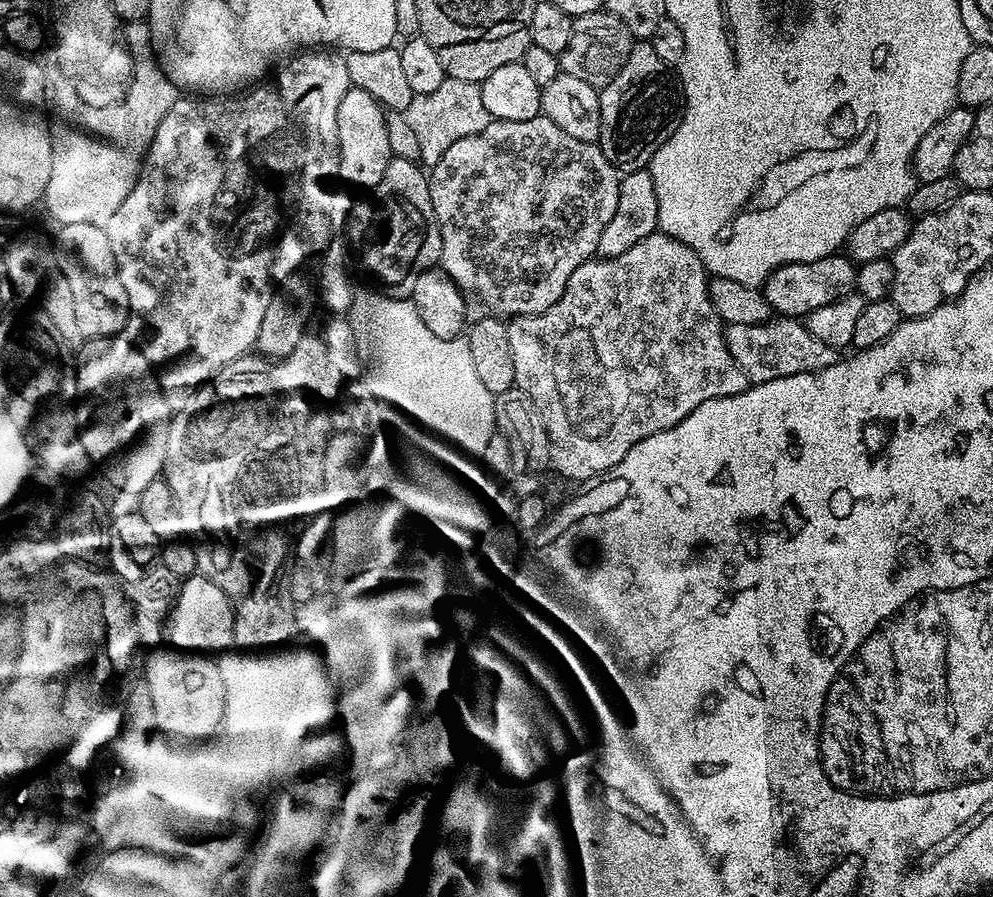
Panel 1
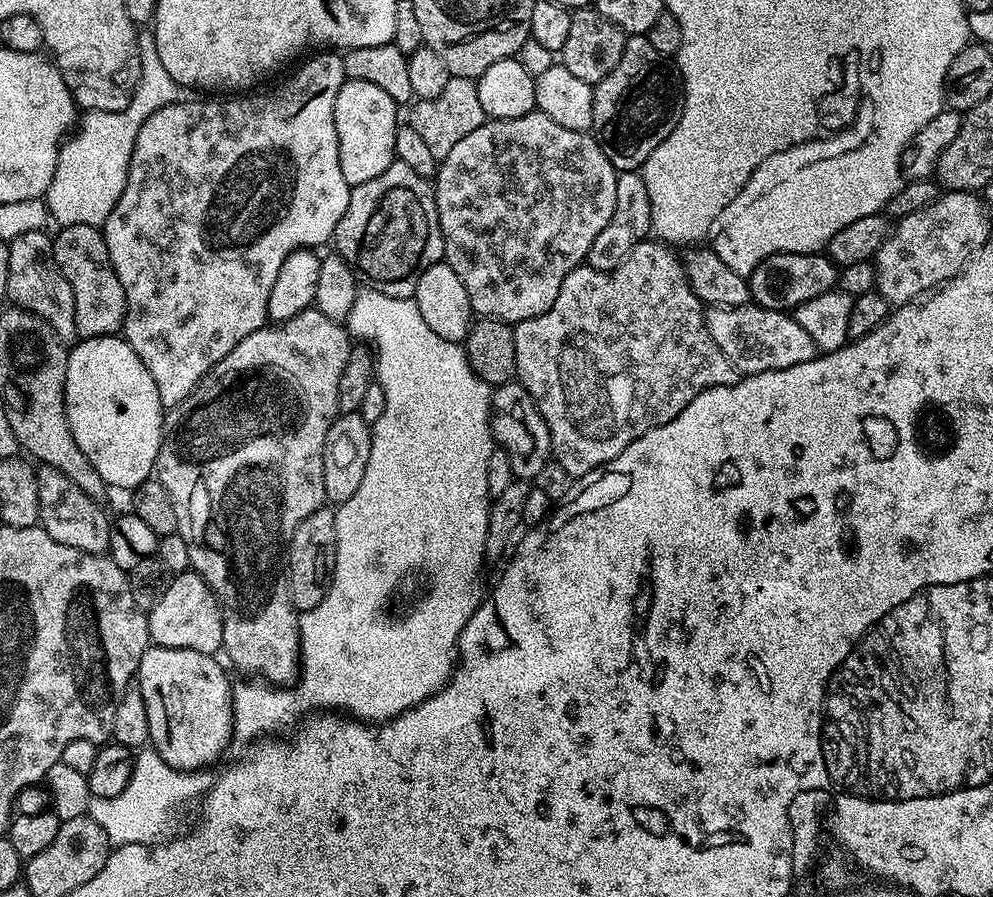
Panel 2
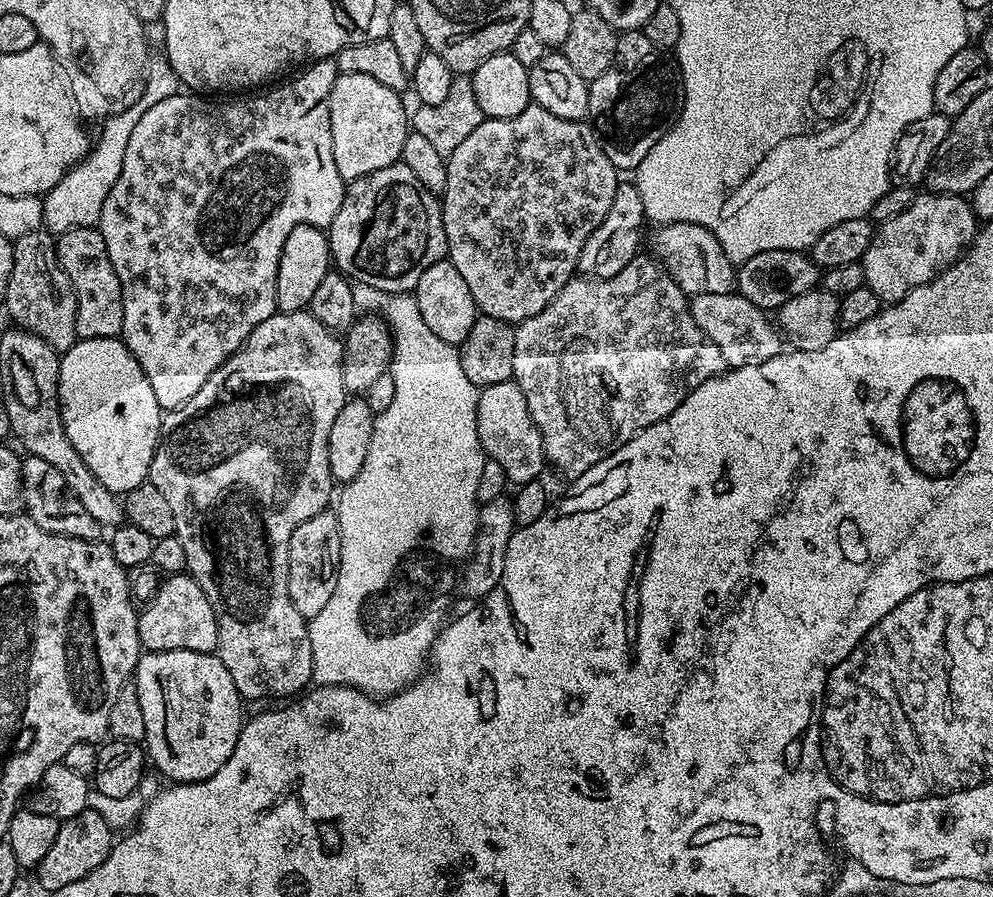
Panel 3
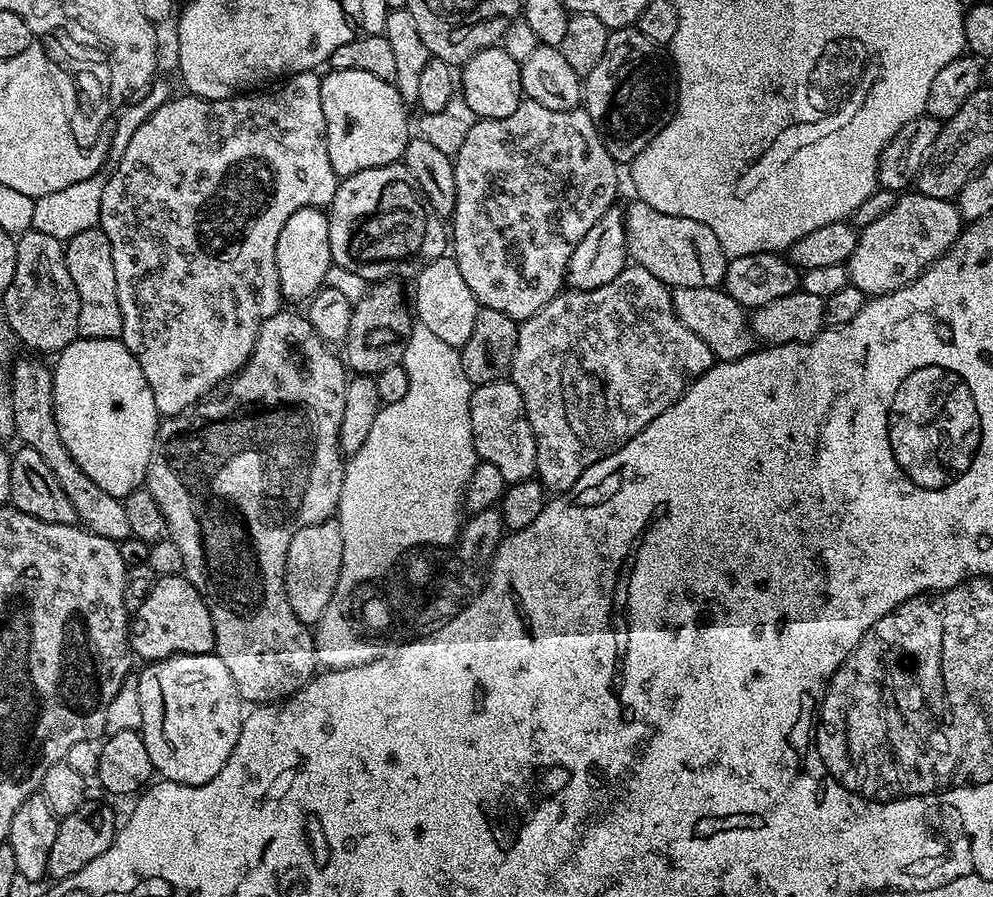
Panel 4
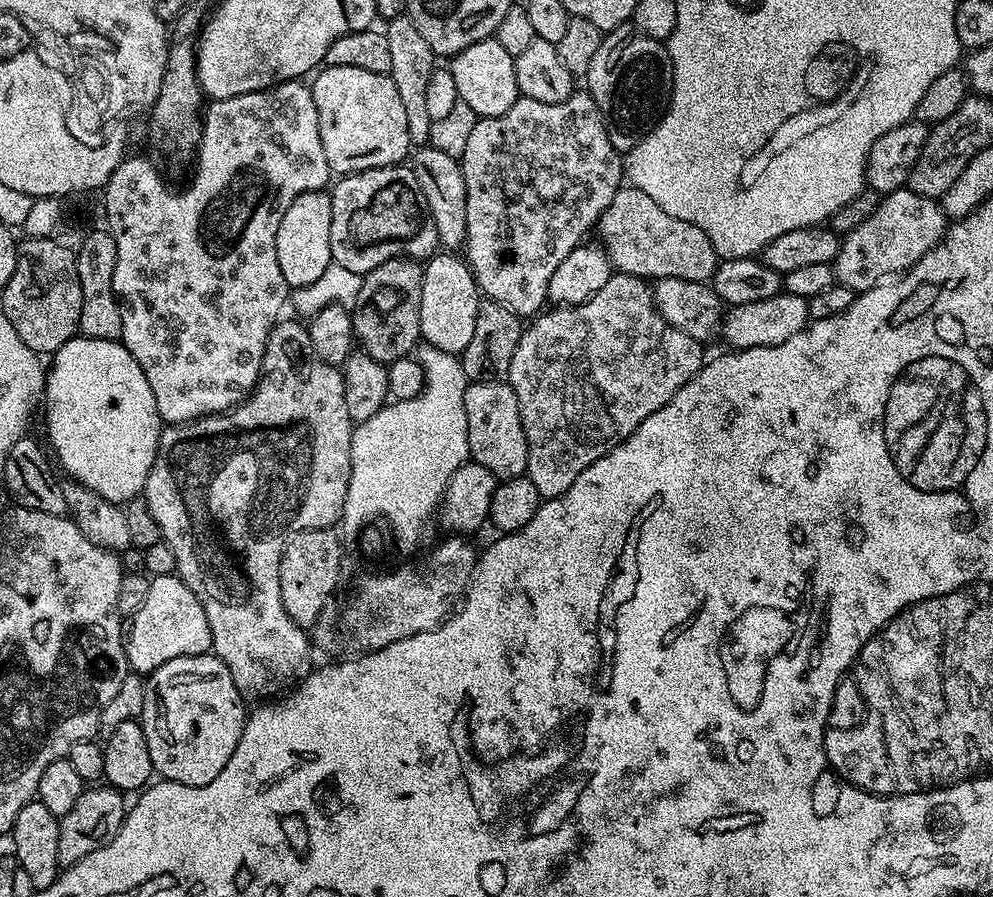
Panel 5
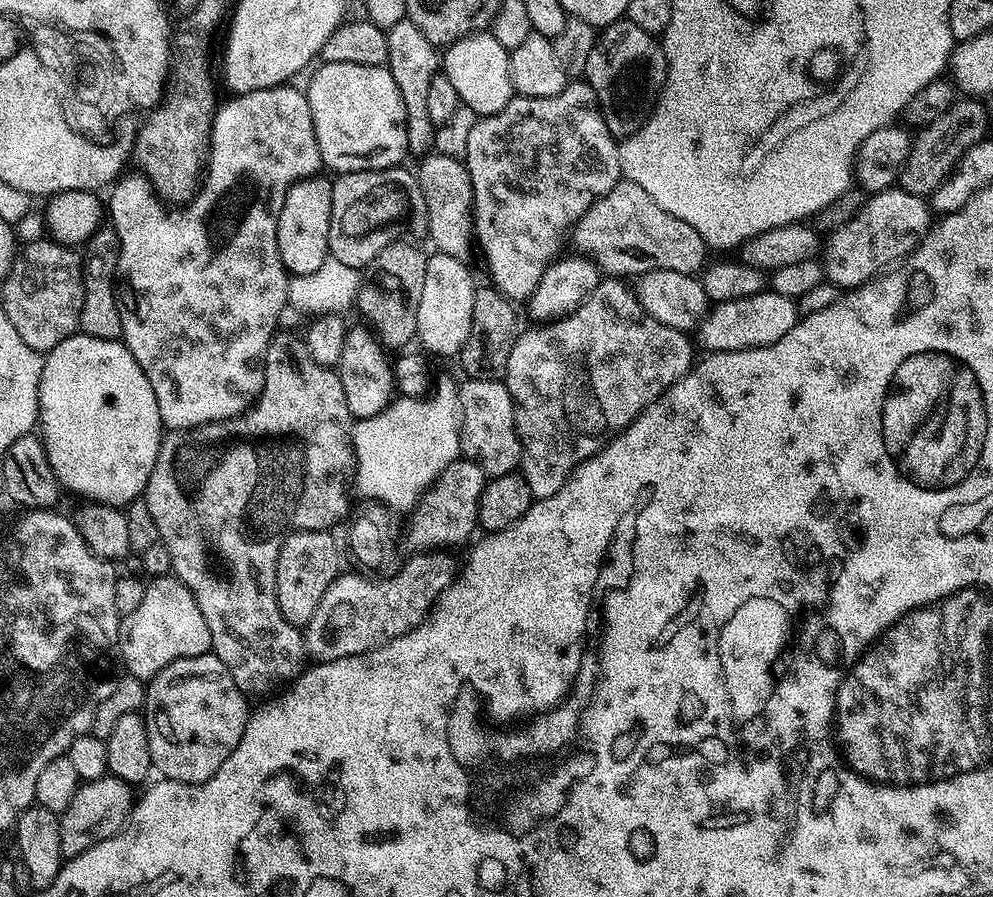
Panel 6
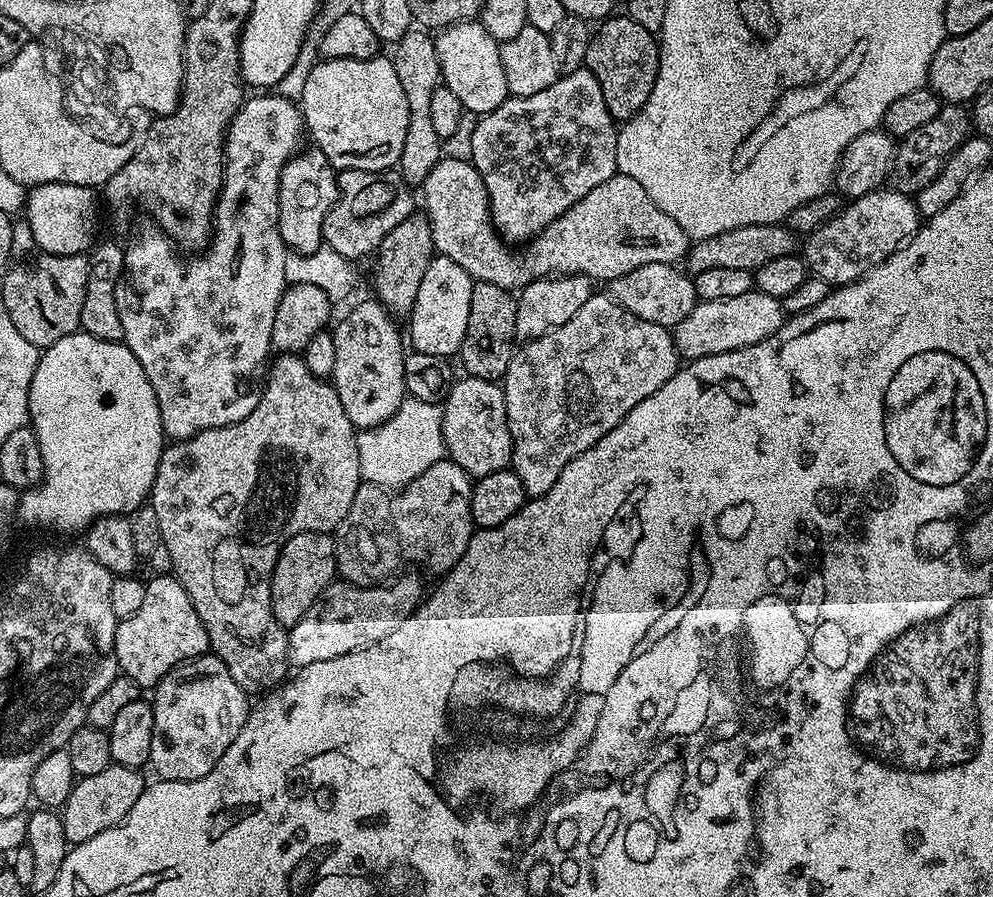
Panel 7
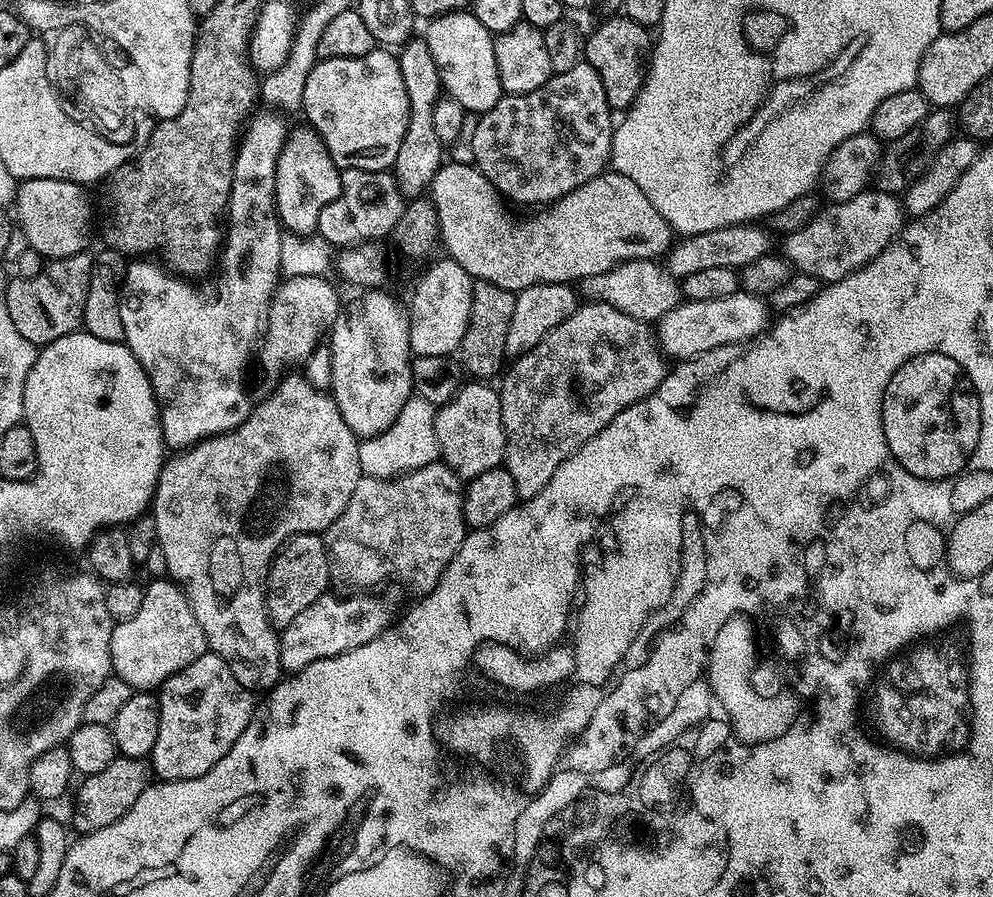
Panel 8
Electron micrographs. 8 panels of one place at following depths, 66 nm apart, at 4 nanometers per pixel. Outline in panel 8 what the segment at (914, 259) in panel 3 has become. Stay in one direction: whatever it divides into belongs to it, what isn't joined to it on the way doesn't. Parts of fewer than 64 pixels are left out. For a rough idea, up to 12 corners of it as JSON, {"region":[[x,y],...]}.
{"region":[[891,192],[821,207],[783,259],[822,282],[863,268],[906,223]]}

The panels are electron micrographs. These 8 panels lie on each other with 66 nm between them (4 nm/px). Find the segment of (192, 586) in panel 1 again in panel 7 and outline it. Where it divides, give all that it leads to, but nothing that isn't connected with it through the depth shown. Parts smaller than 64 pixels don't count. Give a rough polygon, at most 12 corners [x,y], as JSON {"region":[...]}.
{"region":[[171,574],[116,626],[119,671],[144,690],[208,651]]}

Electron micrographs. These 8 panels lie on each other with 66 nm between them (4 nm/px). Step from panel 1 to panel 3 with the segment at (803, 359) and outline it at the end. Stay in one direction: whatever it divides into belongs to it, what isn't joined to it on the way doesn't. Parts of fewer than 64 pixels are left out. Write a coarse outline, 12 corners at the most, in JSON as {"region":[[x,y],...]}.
{"region":[[735,291],[698,294],[698,330],[729,369],[782,351],[769,313]]}

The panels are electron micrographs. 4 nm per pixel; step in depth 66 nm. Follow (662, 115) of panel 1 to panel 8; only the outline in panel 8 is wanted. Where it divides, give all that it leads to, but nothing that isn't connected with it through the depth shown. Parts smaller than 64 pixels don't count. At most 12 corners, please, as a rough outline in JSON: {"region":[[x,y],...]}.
{"region":[[613,15],[582,44],[614,110],[632,107],[654,47],[649,29]]}

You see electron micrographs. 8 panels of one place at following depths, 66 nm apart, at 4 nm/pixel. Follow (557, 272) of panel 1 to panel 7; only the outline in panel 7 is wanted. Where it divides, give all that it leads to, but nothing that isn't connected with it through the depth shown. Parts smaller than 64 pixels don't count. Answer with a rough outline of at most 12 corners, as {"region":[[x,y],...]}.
{"region":[[586,67],[483,113],[470,163],[527,242],[617,175]]}

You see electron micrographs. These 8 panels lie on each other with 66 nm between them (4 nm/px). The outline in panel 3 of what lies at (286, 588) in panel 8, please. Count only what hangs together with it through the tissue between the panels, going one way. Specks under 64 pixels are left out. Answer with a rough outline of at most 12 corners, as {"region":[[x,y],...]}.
{"region":[[325,510],[290,534],[288,585],[307,621],[338,586],[340,520]]}

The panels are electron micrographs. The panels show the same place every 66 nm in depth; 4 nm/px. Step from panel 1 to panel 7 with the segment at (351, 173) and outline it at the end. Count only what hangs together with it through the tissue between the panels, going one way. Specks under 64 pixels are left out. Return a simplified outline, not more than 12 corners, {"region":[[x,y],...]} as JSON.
{"region":[[393,61],[316,62],[298,107],[333,168],[399,165]]}

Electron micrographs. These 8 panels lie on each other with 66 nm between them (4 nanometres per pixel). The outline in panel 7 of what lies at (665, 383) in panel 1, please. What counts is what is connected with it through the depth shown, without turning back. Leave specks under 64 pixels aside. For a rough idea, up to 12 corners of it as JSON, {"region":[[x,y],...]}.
{"region":[[594,294],[513,355],[510,467],[545,496],[682,364]]}

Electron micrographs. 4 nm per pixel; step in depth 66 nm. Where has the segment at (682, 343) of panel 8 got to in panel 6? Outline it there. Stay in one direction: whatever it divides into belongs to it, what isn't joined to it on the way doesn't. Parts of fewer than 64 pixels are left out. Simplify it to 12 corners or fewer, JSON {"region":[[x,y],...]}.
{"region":[[765,290],[709,307],[705,353],[770,346],[798,319]]}

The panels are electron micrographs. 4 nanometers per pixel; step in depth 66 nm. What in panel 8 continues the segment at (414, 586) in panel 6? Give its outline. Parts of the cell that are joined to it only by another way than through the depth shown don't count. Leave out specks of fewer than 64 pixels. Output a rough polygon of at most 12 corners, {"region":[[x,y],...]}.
{"region":[[325,594],[279,629],[280,667],[364,646],[385,603]]}

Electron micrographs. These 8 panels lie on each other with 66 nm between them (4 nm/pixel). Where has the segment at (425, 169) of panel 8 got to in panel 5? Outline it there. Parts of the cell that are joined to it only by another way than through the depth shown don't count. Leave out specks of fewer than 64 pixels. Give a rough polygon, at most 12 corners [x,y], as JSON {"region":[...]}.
{"region":[[406,14],[384,33],[409,141],[428,144],[426,89],[436,55]]}

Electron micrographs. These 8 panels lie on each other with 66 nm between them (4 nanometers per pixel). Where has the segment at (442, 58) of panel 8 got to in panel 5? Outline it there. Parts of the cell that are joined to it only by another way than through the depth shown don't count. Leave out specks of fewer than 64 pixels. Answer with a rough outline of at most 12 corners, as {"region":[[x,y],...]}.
{"region":[[494,38],[451,57],[460,103],[477,118],[520,96],[515,59]]}

